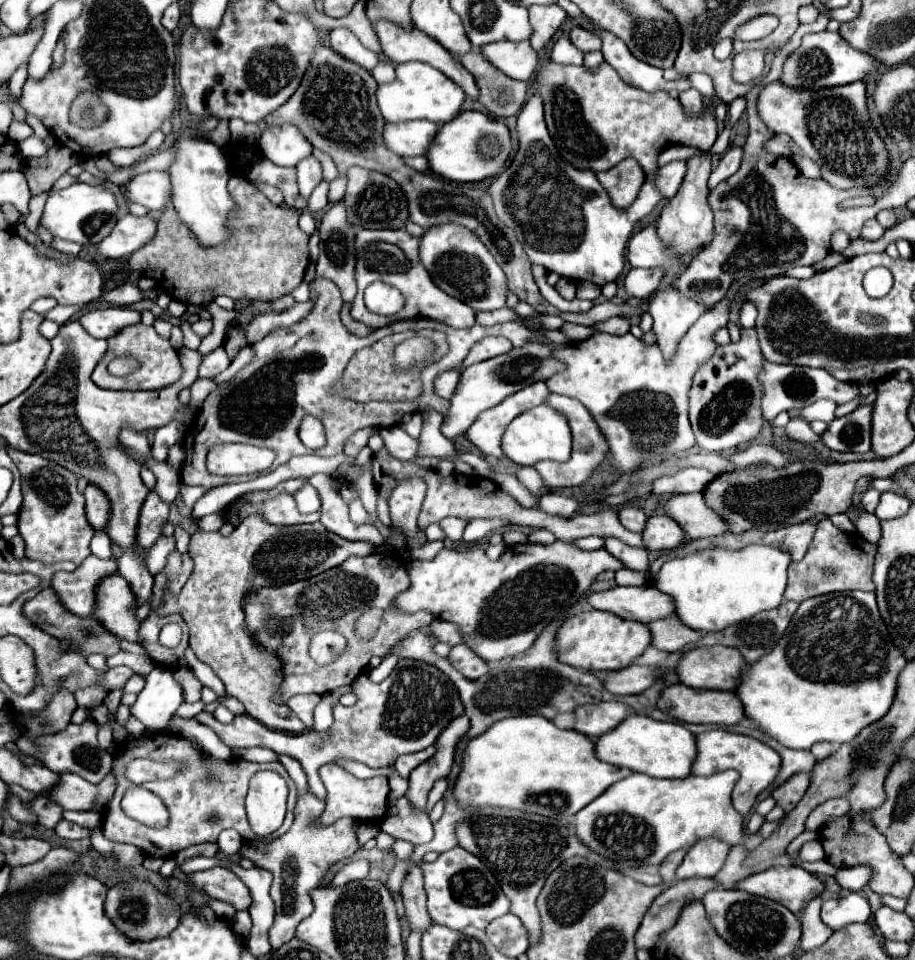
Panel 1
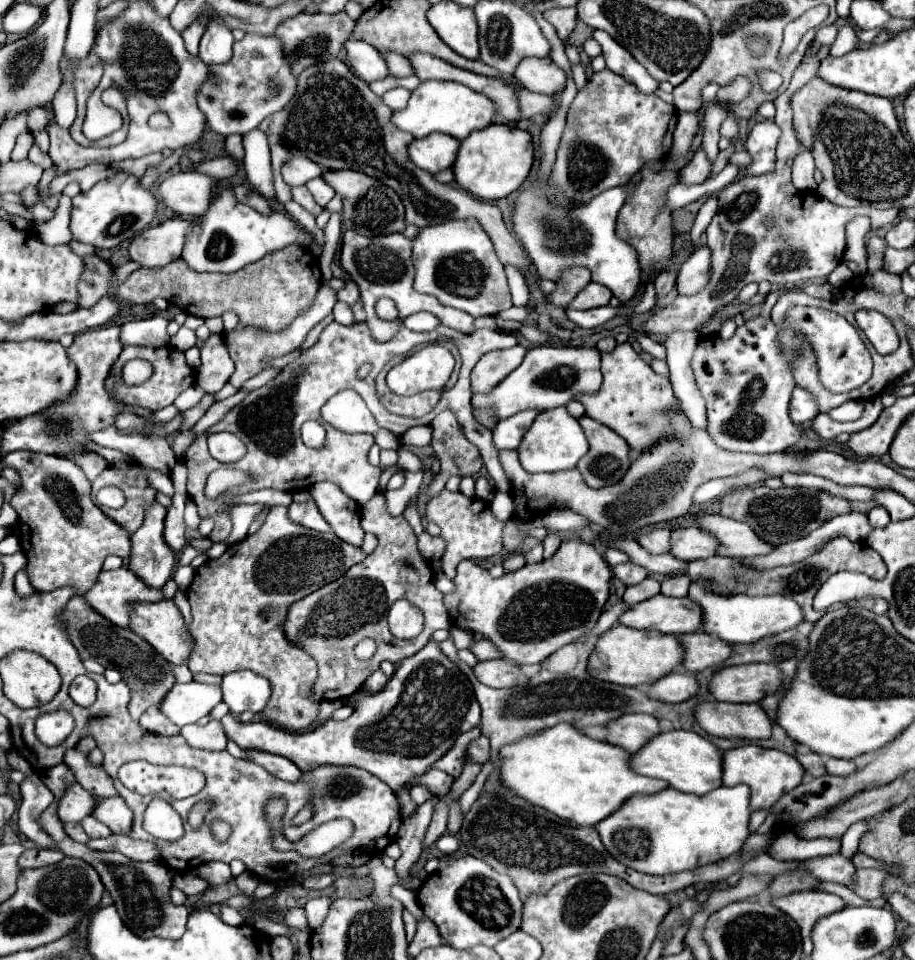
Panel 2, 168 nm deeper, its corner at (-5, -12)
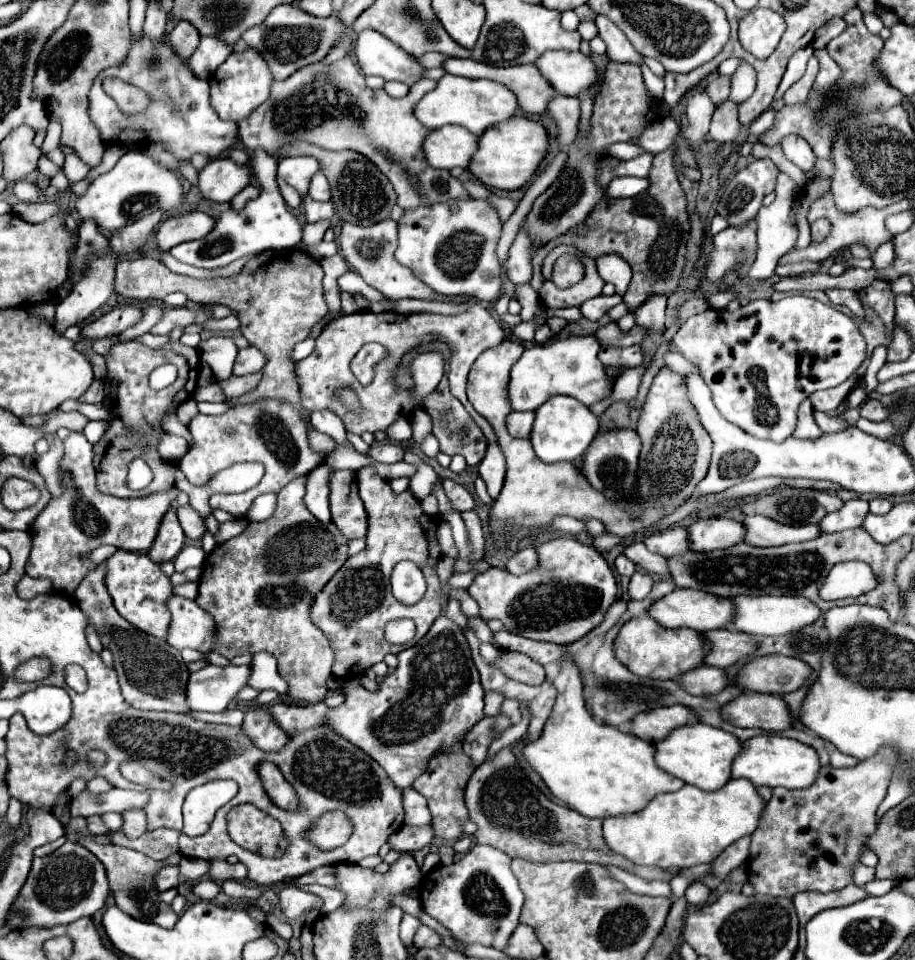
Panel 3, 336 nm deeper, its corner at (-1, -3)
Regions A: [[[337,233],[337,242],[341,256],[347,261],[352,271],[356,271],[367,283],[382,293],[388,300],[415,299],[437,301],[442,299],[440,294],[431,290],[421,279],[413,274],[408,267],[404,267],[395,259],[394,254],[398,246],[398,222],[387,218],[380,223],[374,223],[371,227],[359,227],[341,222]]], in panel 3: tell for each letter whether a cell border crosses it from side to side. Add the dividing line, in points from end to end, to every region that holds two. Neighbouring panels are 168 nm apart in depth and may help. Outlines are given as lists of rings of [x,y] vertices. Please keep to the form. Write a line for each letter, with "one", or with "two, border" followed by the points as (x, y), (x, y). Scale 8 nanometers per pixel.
A: one

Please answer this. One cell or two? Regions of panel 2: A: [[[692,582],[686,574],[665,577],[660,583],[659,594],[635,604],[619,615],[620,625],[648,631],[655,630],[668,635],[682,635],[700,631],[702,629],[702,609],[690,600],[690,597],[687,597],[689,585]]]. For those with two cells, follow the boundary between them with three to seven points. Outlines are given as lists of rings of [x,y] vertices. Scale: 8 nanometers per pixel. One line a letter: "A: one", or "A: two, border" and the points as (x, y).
A: two, border (660, 593), (669, 596), (686, 597)

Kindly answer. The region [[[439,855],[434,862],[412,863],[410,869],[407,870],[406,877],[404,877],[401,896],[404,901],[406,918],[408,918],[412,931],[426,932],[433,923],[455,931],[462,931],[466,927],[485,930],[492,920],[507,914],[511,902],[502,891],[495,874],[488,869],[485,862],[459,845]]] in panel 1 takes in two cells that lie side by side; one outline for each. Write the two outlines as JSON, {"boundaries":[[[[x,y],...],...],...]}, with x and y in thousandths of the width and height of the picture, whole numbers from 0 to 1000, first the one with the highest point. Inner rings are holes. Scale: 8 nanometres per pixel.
{"boundaries":[[[[502,880],[480,891],[474,898],[458,898],[467,931],[467,947],[474,963],[497,970],[509,966],[530,969],[538,958],[554,952],[558,940],[530,898]]],[[[450,899],[445,906],[438,924],[438,933],[450,970],[466,971],[473,963],[473,958],[467,947],[467,931],[463,928],[462,910],[458,899]]]]}

